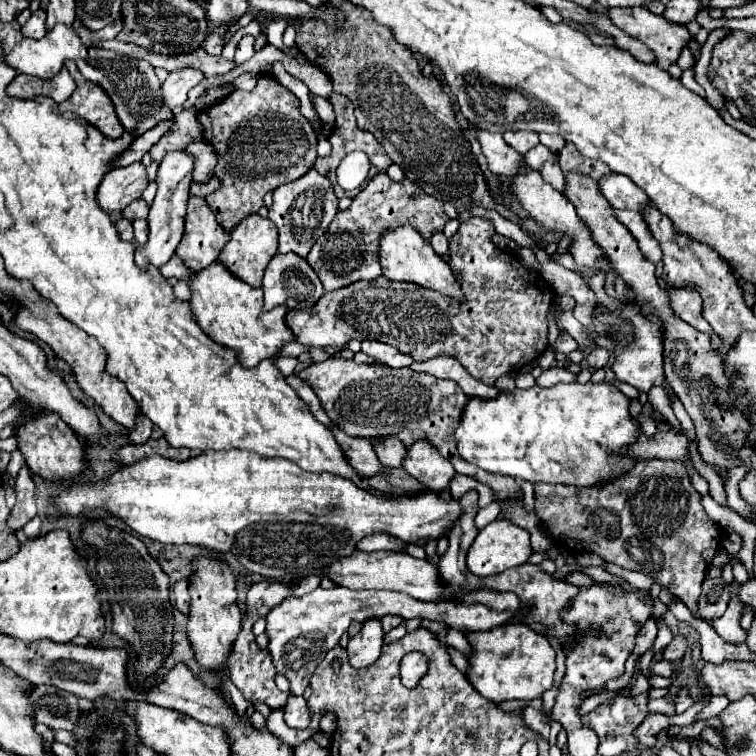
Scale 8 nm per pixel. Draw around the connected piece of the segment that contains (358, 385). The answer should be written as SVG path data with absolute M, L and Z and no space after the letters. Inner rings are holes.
M342 358L314 362L298 376L310 382L328 418L348 436L372 440L380 436L398 434L400 430L412 426L412 430L420 430L426 434L426 440L436 446L436 450L446 460L452 462L458 474L466 474L488 484L500 498L522 496L522 490L514 478L490 476L490 472L470 468L470 464L466 464L458 456L454 444L454 428L458 426L462 408L468 398L454 380L440 380L426 372L414 372L412 368L390 368L386 364L356 364L354 360Z

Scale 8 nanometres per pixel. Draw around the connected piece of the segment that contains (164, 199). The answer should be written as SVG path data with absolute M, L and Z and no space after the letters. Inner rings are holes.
M172 152L160 162L158 178L156 178L158 192L148 216L148 228L150 228L148 242L146 246L138 246L138 252L136 252L136 260L140 266L148 266L148 264L162 266L176 252L184 234L184 218L186 218L186 206L190 198L192 170L194 170L194 156L188 152Z

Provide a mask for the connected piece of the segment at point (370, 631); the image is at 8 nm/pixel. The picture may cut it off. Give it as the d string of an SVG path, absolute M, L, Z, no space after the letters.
M380 618L374 620L364 620L362 628L356 636L350 638L348 642L348 660L354 668L364 668L372 662L378 660L380 648L382 648L382 624Z

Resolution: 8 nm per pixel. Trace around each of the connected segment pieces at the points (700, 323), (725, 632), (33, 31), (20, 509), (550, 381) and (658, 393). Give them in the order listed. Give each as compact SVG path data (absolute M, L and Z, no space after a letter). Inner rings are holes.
M670 292L670 300L672 300L672 308L680 318L684 318L690 326L698 328L700 332L710 333L714 347L718 349L723 347L721 339L702 316L702 298L698 296L698 292Z
M732 582L732 600L728 604L728 610L724 612L722 618L714 620L712 622L712 628L726 640L726 642L732 642L732 644L742 644L746 642L746 630L742 630L740 626L740 616L742 616L742 602L734 596L734 586L736 582Z
M36 10L32 18L22 26L22 34L26 38L42 38L46 34L46 10Z
M22 466L16 480L16 504L10 514L10 528L16 532L36 516L36 484L28 466Z
M554 366L554 368L546 370L546 372L542 372L542 376L536 380L538 386L546 386L546 388L548 388L548 386L554 386L554 384L558 384L558 382L576 382L576 374L568 372L566 368Z
M657 386L652 387L648 393L648 401L665 416L666 421L674 430L680 430L680 423L675 417L670 400L663 388Z

